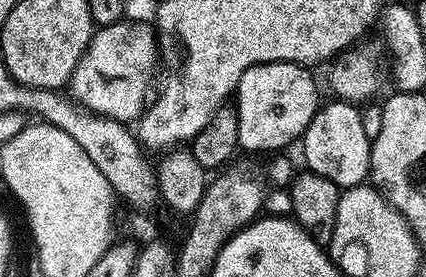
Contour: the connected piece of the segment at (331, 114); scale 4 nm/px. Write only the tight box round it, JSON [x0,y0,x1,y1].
[304,102,372,189]

